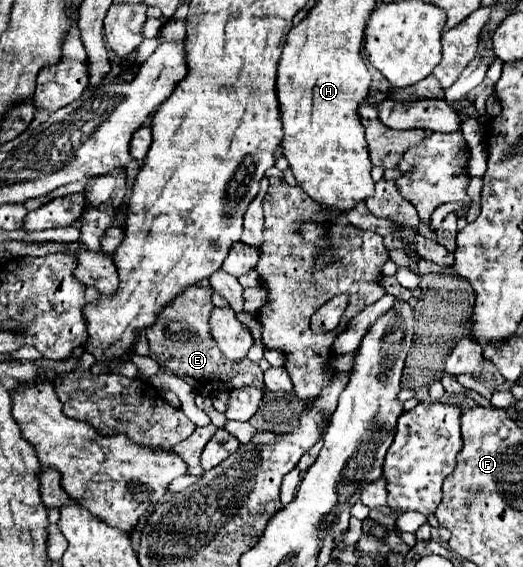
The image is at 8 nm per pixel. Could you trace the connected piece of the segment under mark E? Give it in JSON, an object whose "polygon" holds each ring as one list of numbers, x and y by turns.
{"polygon":[[195,285,163,309,163,313,157,319,157,325,145,331,149,339,149,357,155,359,165,371,171,371,183,381,187,381,195,389,195,393,203,397,211,397,219,391,231,391,245,385,265,389,261,381,263,371,257,363,253,363,251,359,247,359,247,365,245,359,229,361,213,341,209,333,209,313,213,311,211,293,211,287]]}

